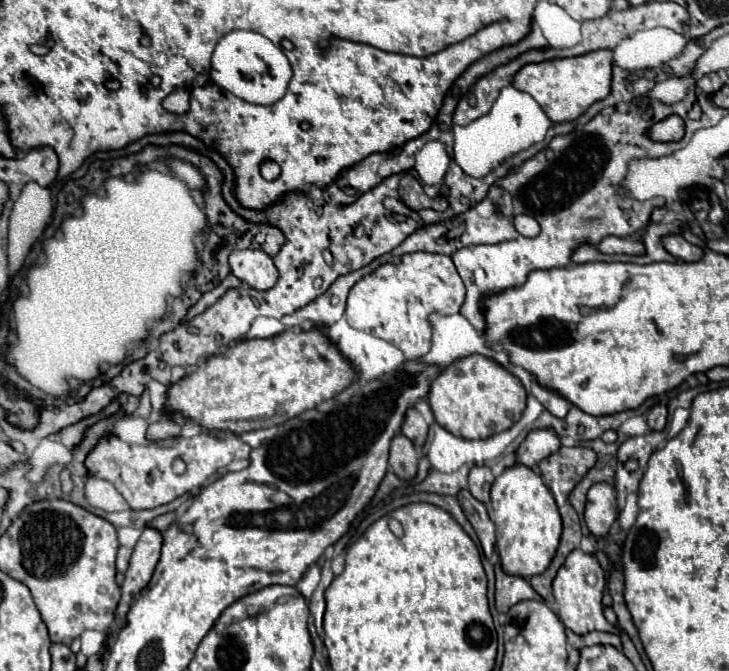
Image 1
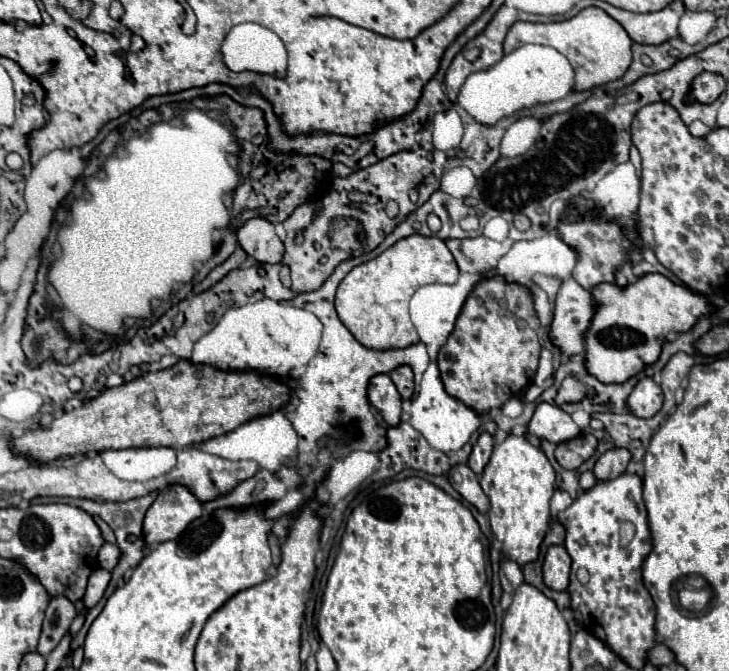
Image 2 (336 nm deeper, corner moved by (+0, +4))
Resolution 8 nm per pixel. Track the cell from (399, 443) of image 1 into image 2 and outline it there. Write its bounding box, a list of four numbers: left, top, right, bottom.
[369,374,401,426]

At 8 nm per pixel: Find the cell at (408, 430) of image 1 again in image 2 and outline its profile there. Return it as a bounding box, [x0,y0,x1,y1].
[389,366,413,400]

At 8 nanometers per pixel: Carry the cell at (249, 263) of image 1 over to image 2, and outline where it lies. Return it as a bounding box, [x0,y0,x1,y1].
[237,218,283,264]

